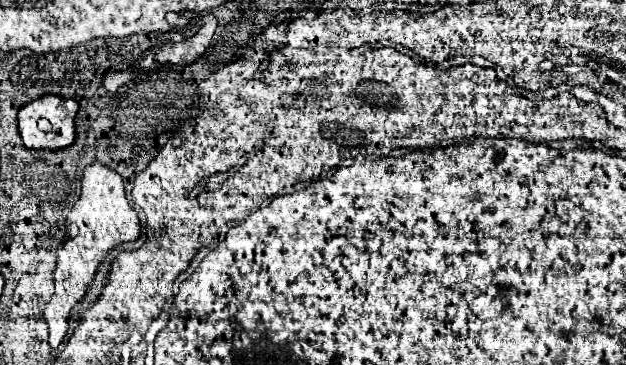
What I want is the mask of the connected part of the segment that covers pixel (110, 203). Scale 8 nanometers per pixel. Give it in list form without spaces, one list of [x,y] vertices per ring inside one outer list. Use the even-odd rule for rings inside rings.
[[[94,159],[92,165],[82,169],[82,195],[78,203],[70,209],[66,219],[66,239],[58,245],[58,261],[54,269],[54,295],[46,305],[44,319],[50,327],[50,347],[56,349],[66,331],[70,309],[82,299],[90,281],[94,279],[96,267],[106,257],[106,253],[120,241],[134,241],[140,235],[138,213],[126,199],[124,179],[114,169],[102,165]]]

